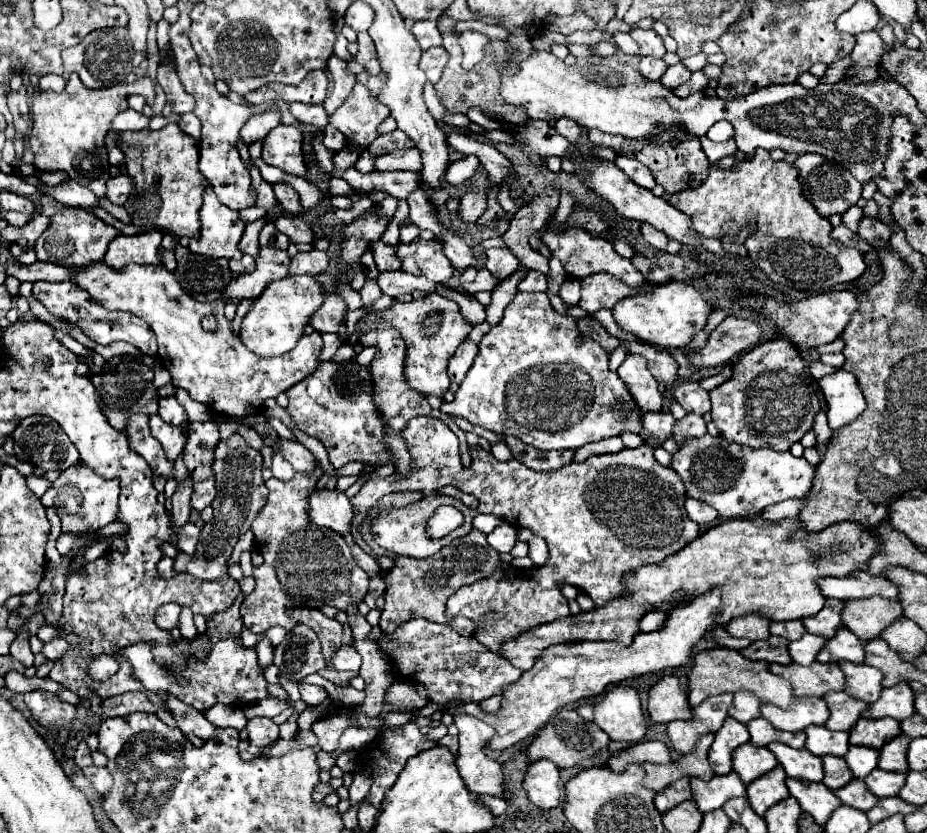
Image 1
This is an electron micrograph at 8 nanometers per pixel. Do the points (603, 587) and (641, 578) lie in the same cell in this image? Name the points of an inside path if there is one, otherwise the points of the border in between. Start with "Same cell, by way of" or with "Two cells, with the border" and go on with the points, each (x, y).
Two cells, with the border (596, 607), (604, 606), (607, 602), (624, 596), (622, 579), (632, 569), (637, 569), (647, 564), (661, 563), (668, 555), (673, 554)

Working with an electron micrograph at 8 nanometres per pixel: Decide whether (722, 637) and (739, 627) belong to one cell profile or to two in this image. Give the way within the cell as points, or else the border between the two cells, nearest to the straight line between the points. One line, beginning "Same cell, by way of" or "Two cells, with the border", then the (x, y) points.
Two cells, with the border (726, 627), (727, 632), (729, 632), (731, 636), (735, 636), (735, 638), (738, 639), (744, 638), (748, 641), (751, 641), (752, 643)

